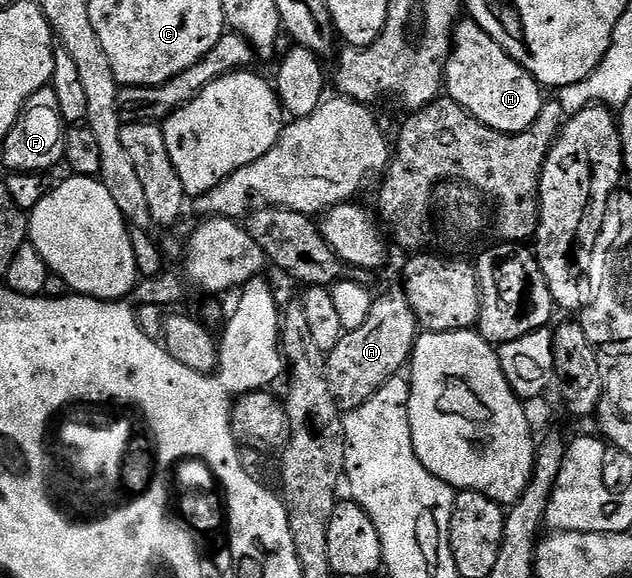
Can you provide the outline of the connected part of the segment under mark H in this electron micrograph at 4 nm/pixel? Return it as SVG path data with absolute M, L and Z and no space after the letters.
M461 20L452 31L452 49L444 65L444 85L447 97L470 112L482 124L503 134L517 134L542 112L545 91L530 72L526 72L477 22Z

